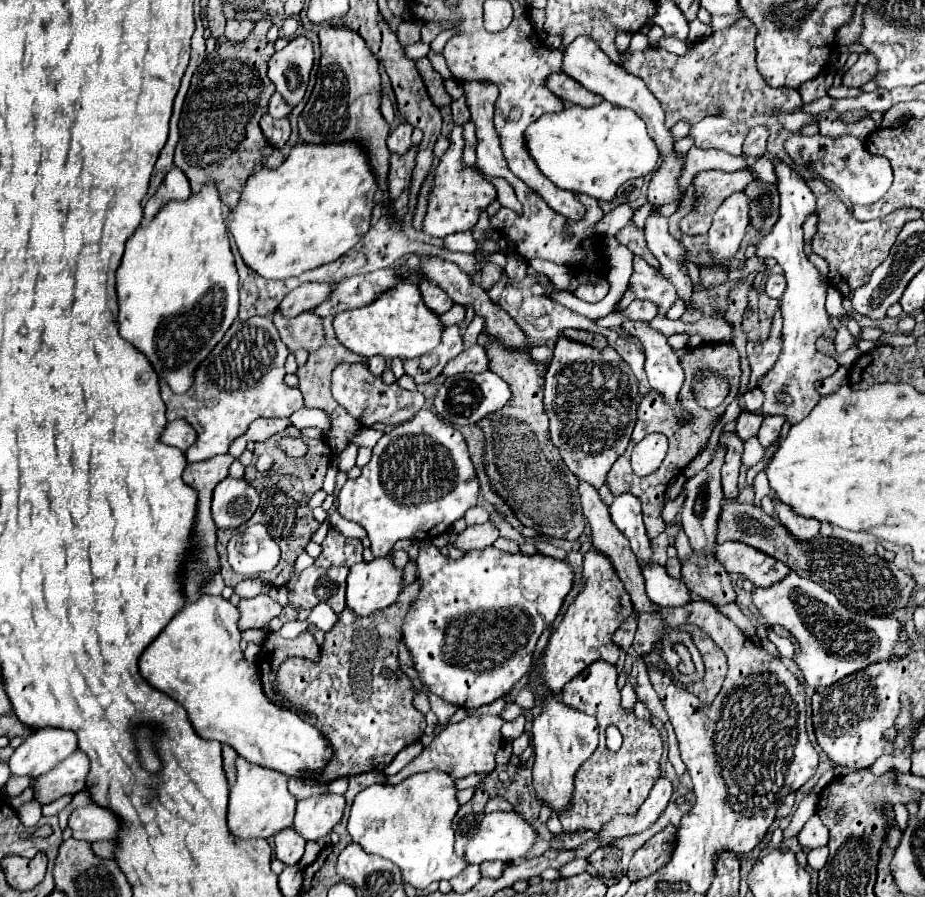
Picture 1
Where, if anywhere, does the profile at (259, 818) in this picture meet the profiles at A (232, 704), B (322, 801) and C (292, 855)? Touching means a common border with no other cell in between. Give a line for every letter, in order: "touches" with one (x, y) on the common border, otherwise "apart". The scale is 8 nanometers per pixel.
A: touches (263, 766)
B: touches (294, 813)
C: touches (279, 831)

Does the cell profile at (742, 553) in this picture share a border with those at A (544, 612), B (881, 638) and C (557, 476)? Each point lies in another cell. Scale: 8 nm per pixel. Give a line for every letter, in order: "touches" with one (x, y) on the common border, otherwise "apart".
A: apart
B: touches (773, 583)
C: apart

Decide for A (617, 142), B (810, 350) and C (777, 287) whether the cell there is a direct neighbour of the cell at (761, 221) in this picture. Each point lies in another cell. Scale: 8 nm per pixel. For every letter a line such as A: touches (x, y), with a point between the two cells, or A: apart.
A: apart
B: touches (779, 211)
C: apart

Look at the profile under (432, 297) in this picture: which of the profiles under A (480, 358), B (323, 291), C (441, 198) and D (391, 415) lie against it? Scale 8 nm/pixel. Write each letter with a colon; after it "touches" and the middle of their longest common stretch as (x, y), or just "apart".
A: apart
B: apart
C: apart
D: apart

